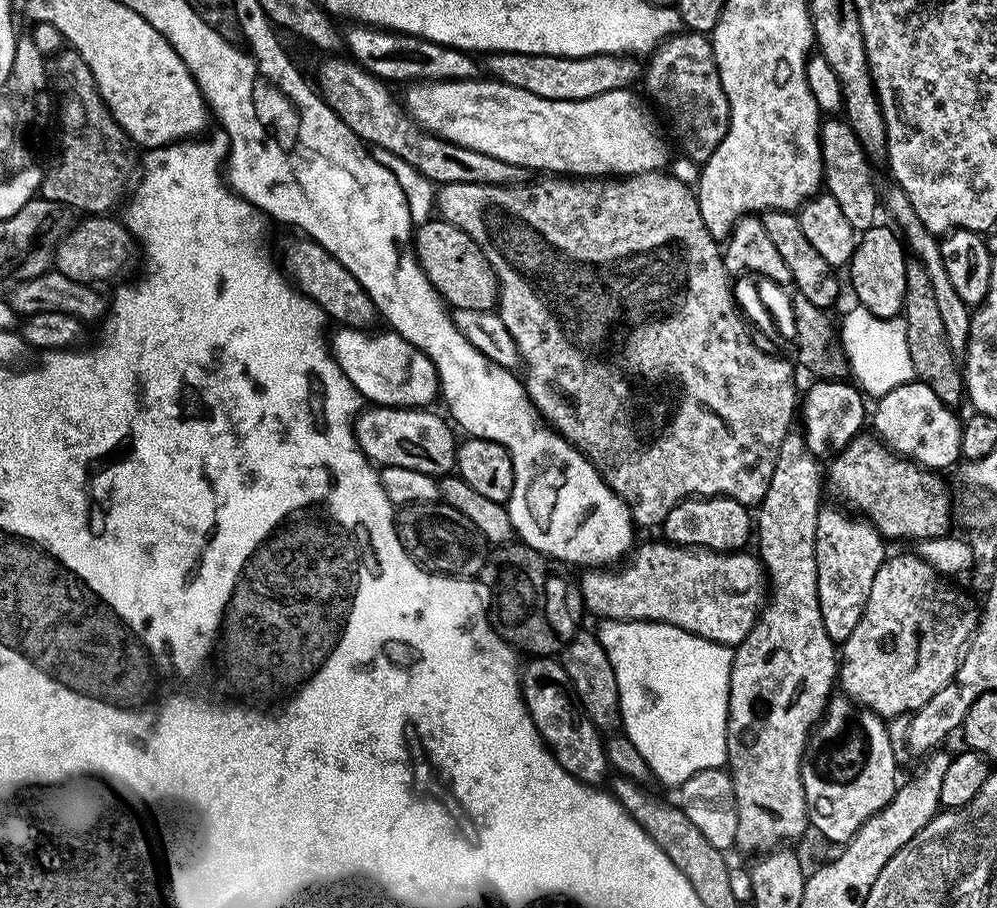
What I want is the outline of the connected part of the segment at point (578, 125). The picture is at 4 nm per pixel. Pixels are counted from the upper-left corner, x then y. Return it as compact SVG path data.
M491 78L421 80L409 83L405 88L408 89L404 92L404 100L402 96L403 107L420 127L443 140L478 150L478 154L490 154L490 158L517 164L525 170L537 168L540 171L537 173L540 174L567 174L572 178L627 178L643 172L659 172L667 169L670 164L668 144L656 125L657 117L653 109L643 99L640 101L635 96L635 91L626 88L598 94L598 98L574 102L538 98L526 90L518 90L518 86L510 86L502 80Z

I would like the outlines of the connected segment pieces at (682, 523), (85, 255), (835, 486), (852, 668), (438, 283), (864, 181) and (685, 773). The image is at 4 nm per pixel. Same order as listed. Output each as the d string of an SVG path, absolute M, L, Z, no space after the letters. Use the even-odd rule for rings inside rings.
M725 496L689 498L674 506L666 514L662 525L663 539L667 543L685 548L709 548L715 552L738 552L754 532L754 516L749 505L739 504Z
M92 214L69 228L68 233L59 240L54 248L55 271L74 278L74 282L100 286L103 280L112 280L128 268L132 260L134 237L128 233L119 219L111 220L108 214Z
M872 434L855 436L841 452L835 453L834 459L826 468L827 491L829 488L841 500L837 500L841 505L869 520L881 536L889 541L919 542L949 535L954 502L952 506L948 488L940 477L943 475L896 455Z
M909 554L909 556L892 556L885 559L884 565L874 574L874 583L870 586L870 598L866 598L866 606L862 610L862 618L858 618L858 626L854 626L854 631L850 633L850 638L846 638L842 645L842 655L838 660L838 688L843 695L847 696L853 704L860 705L861 708L869 708L875 716L881 718L891 718L894 716L905 716L917 712L942 686L946 686L956 676L956 671L960 665L960 658L964 655L964 649L968 647L968 642L975 632L977 624L980 622L980 612L978 604L971 600L960 588L955 588L951 584L951 579L945 578L935 569L931 568L920 556Z
M443 218L428 220L414 232L416 257L430 282L439 290L445 305L453 309L493 311L497 307L500 284L486 254L458 226Z
M828 118L821 123L820 149L824 163L822 184L827 195L832 196L834 202L838 202L842 215L849 220L850 226L856 229L857 233L864 232L867 228L877 227L878 188L876 192L876 180L872 177L869 158L865 155L863 146L858 142L858 138L847 120Z
M605 620L599 625L598 635L600 645L606 650L610 658L610 666L614 666L614 678L618 678L618 694L620 695L620 723L623 735L642 754L646 760L646 766L653 777L657 776L664 784L679 786L686 782L698 770L710 770L711 768L724 768L728 763L728 737L724 735L728 730L728 687L730 686L730 674L732 673L733 649L727 644L719 644L713 640L702 638L698 634L690 634L678 626L670 626L653 620ZM704 732L720 732L720 736L704 736Z

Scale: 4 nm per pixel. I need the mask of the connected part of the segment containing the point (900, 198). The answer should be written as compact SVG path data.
M889 186L885 192L883 189L882 208L883 211L884 208L888 211L889 218L893 220L891 223L902 233L902 240L907 251L919 260L926 270L926 274L929 275L930 282L934 286L934 295L938 301L938 311L946 329L946 342L950 342L950 350L954 350L954 354L958 358L963 357L965 350L968 348L972 312L970 311L970 305L962 302L962 298L958 298L958 294L954 291L954 286L950 283L950 278L946 274L946 265L942 263L940 240L930 230L926 230L926 226L922 226L922 218L918 218L918 214L914 214L914 206L910 206L910 198L906 198L902 189L895 186Z

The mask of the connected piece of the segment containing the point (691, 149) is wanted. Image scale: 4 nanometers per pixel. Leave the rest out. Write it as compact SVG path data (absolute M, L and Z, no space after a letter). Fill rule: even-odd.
M681 30L667 40L661 40L651 53L652 61L646 64L642 72L642 85L648 91L647 99L658 109L659 115L668 119L676 140L680 143L679 151L691 160L703 162L718 150L718 142L728 129L728 99L722 90L722 78L718 78L718 66L714 62L714 50L711 39L705 33Z

